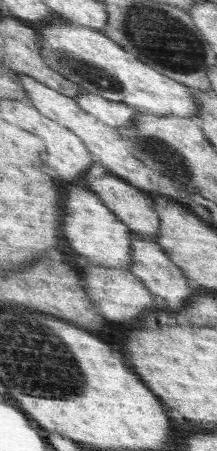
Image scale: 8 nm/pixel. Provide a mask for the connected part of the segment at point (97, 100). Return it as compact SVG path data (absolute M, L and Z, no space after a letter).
M86 93L78 94L74 101L88 114L111 127L130 126L136 118L138 110L122 102L112 102L101 96Z

